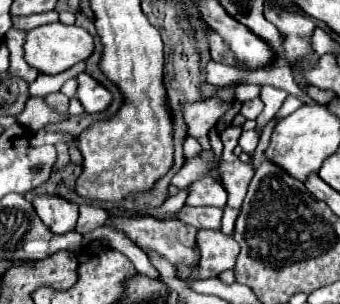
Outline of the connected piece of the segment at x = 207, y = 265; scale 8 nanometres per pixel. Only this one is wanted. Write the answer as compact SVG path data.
M210 229L198 233L198 247L202 253L202 267L198 271L198 279L216 277L216 273L232 269L240 253L240 247L230 235Z

